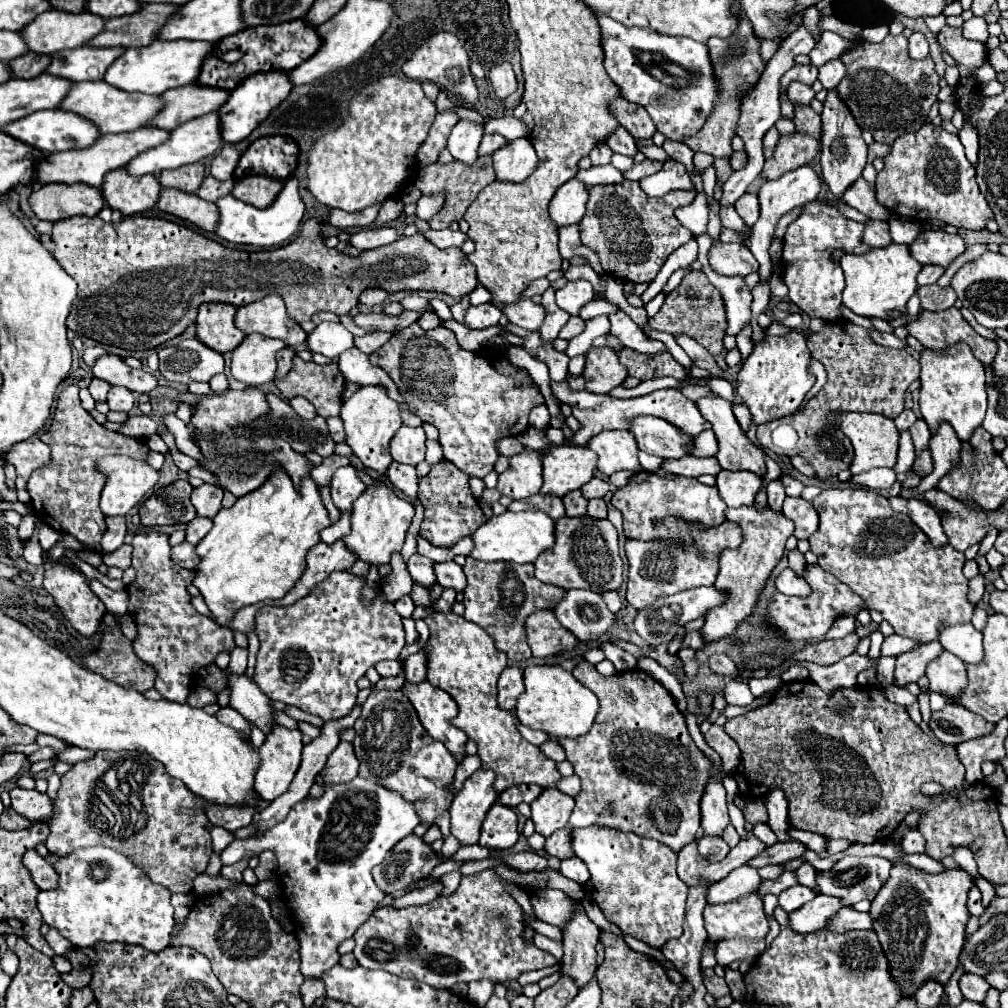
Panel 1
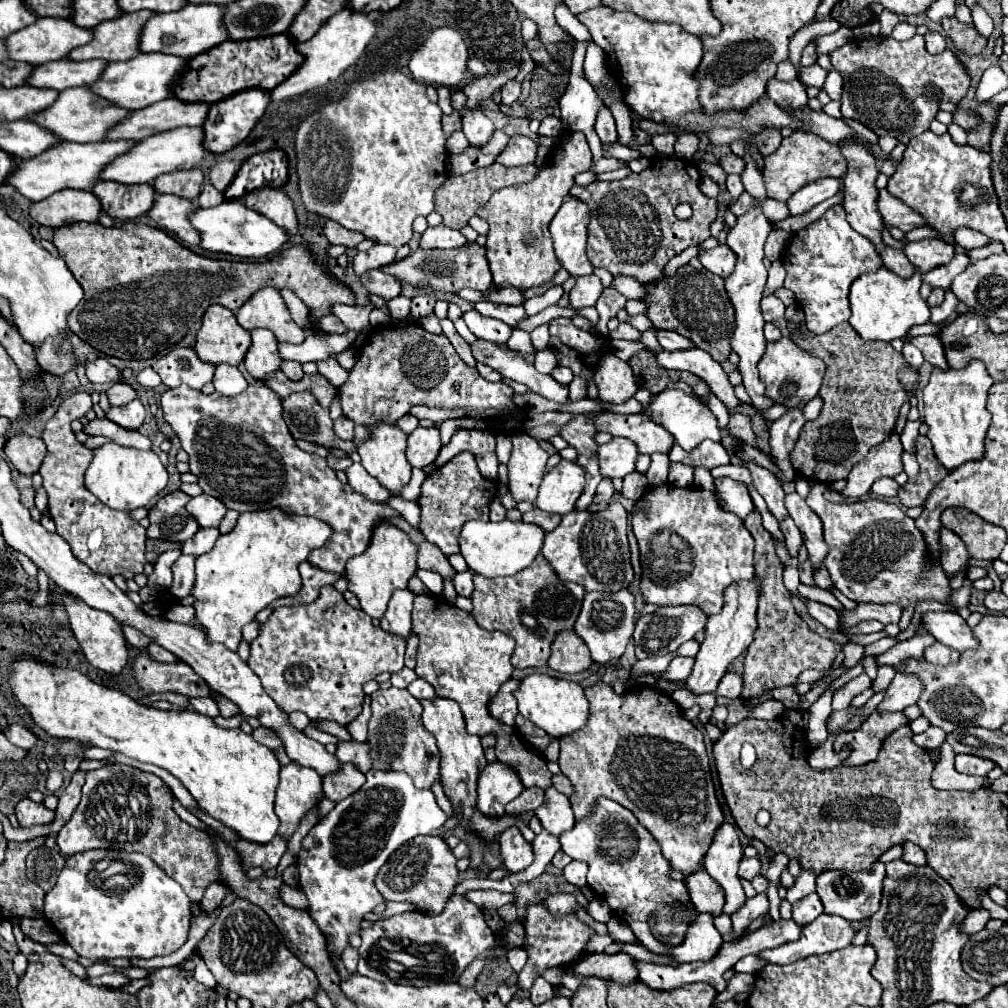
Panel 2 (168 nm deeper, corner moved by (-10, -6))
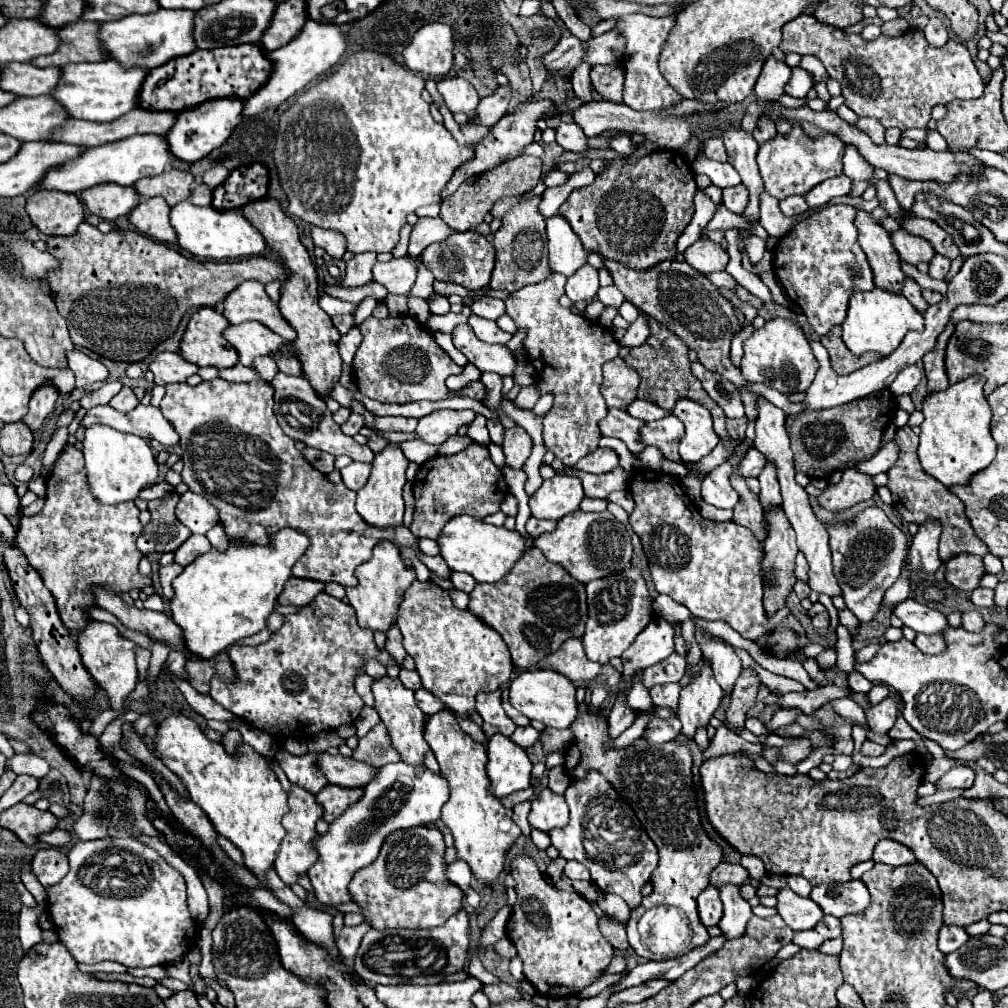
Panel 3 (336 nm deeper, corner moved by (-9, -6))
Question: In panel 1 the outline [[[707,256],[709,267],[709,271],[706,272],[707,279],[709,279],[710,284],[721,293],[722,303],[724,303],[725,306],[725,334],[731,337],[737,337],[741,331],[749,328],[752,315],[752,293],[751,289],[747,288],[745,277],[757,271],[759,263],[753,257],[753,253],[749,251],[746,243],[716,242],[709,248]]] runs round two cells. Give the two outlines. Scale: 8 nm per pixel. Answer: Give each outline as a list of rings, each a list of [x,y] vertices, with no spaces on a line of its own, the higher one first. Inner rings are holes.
[[[716,242],[709,248],[709,270],[725,276],[742,276],[757,271],[759,263],[746,243]]]
[[[712,270],[707,271],[706,276],[710,284],[721,293],[726,313],[725,334],[737,337],[741,331],[749,328],[752,315],[752,293],[747,288],[745,277],[725,276]]]

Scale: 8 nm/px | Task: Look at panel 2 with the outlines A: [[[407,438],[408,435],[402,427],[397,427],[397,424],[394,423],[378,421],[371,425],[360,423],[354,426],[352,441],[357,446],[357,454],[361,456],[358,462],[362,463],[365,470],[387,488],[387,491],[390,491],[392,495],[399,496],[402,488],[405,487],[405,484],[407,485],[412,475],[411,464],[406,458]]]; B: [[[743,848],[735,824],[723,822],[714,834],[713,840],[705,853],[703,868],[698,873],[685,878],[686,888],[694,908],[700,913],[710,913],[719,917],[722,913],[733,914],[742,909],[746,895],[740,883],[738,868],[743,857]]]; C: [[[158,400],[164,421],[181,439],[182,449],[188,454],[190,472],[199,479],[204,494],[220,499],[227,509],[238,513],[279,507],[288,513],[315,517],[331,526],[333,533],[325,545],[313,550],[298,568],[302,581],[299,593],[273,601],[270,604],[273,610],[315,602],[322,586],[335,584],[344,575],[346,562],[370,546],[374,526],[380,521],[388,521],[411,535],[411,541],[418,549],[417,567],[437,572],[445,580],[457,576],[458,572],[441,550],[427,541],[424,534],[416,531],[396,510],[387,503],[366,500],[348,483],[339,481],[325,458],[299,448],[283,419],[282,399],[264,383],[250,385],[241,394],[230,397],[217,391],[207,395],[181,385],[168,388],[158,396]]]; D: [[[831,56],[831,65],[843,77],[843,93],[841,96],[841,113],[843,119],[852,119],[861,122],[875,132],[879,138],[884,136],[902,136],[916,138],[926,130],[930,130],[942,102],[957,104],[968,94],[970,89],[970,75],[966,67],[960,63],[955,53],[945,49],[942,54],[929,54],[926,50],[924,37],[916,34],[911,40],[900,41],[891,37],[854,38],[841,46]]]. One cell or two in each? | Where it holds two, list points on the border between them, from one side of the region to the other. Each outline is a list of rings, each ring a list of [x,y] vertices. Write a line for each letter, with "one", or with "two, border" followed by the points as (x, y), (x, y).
A: one
B: two, border (703, 867), (723, 891), (723, 912)
C: two, border (307, 561), (329, 572), (337, 572), (340, 575)
D: one

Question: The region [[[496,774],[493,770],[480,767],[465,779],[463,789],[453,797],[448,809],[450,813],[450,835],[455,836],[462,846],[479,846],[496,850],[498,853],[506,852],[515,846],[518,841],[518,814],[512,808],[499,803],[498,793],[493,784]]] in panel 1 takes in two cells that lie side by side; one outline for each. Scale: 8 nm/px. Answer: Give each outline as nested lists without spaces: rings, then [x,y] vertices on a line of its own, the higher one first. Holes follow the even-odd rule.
[[[480,767],[465,779],[463,789],[453,797],[448,809],[450,813],[450,835],[455,836],[462,846],[478,844],[481,828],[487,811],[498,801],[493,784],[493,770]]]
[[[497,801],[487,811],[485,821],[481,828],[479,846],[496,850],[498,853],[506,852],[515,846],[518,841],[518,814],[512,808],[506,807]]]

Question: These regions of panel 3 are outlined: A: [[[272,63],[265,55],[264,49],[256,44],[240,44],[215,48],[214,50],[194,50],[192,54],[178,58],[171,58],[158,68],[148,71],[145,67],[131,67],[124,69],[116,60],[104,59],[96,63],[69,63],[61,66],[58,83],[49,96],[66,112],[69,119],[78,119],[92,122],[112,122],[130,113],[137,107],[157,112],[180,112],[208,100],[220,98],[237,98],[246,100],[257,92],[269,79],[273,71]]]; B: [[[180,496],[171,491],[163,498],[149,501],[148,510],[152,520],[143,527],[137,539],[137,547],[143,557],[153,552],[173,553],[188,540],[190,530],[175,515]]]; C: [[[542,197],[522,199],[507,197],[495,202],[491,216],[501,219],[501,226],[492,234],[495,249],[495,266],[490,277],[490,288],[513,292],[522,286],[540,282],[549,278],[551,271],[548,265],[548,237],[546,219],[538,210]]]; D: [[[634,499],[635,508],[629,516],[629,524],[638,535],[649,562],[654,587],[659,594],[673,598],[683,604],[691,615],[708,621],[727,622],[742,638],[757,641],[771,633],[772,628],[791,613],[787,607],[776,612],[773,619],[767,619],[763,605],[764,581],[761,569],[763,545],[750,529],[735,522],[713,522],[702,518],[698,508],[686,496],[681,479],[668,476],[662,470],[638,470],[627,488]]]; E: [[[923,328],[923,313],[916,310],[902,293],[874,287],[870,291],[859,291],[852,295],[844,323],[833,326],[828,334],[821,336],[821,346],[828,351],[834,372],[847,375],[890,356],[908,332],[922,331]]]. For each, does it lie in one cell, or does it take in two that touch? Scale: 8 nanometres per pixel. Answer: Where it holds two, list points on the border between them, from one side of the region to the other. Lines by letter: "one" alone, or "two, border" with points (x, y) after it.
A: two, border (149, 71), (140, 86), (139, 106)
B: one
C: one
D: one
E: two, border (841, 325), (841, 340), (855, 355), (873, 352), (880, 358)

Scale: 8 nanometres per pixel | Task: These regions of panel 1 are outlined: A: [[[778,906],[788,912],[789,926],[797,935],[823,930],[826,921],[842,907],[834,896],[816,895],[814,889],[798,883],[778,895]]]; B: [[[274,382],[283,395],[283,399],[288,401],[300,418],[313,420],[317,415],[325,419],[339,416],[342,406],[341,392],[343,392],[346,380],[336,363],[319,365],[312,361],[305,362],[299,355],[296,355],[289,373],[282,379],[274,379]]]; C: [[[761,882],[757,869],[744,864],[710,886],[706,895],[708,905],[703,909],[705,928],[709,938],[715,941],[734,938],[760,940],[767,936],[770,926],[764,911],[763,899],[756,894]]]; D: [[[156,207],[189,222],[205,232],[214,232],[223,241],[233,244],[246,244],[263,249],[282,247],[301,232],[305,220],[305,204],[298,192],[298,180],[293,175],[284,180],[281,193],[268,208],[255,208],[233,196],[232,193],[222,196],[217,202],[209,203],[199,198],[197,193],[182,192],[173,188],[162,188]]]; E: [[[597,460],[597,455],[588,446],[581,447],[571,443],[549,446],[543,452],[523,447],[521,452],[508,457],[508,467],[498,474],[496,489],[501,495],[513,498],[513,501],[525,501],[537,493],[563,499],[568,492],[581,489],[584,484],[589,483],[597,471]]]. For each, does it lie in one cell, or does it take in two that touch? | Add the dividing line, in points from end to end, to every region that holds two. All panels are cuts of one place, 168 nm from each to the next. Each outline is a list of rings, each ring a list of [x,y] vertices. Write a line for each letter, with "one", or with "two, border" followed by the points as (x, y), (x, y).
A: two, border (816, 895), (813, 899), (788, 913)
B: two, border (288, 401), (295, 395), (300, 395), (312, 405), (318, 414)
C: two, border (755, 891), (750, 891), (736, 899), (723, 903), (708, 904)
D: two, border (215, 203), (217, 220), (213, 228), (214, 231)
E: two, border (542, 452), (542, 483), (538, 489), (539, 492)

